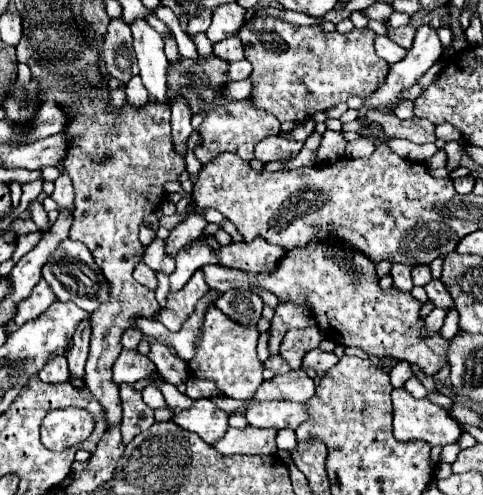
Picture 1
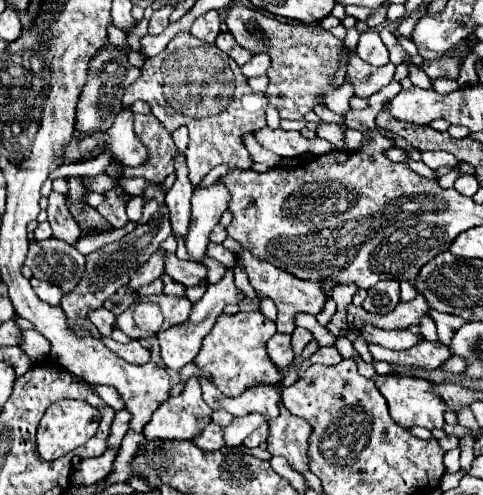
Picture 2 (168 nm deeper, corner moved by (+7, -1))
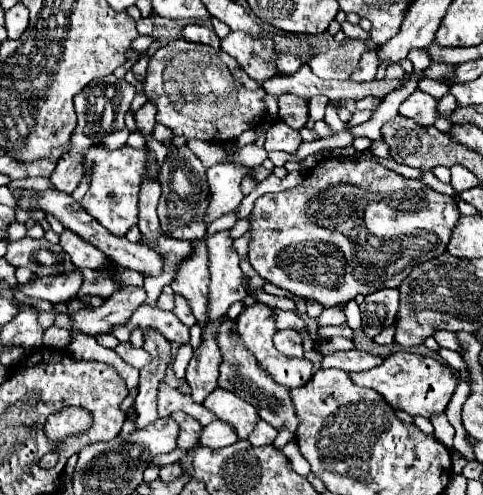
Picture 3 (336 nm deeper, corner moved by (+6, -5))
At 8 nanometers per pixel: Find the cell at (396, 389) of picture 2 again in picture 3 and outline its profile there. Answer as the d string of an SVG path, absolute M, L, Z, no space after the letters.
M406 351L386 357L382 365L374 367L370 371L350 373L350 377L356 385L366 387L366 389L374 389L376 393L380 393L390 407L406 411L412 417L420 415L426 419L430 419L432 415L444 413L444 409L446 409L446 405L458 385L458 379L452 375L452 371L448 367L444 367L442 363L438 363L436 359L406 353Z

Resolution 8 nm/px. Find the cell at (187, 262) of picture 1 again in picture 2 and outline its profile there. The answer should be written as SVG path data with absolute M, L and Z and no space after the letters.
M217 181L211 187L195 189L191 197L191 225L189 225L189 237L185 241L187 251L191 259L201 261L205 255L205 249L209 245L209 233L219 223L221 215L227 211L227 203L231 201L229 189Z

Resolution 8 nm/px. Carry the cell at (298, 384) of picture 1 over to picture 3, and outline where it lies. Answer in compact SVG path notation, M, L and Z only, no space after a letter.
M214 389L204 405L218 415L218 419L232 423L238 431L240 439L248 439L248 435L254 431L254 425L260 421L258 411L252 403L246 403L238 395L226 391L226 389Z

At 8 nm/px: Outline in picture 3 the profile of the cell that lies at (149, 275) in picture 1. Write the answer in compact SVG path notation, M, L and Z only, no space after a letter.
M170 285L162 289L162 293L160 293L158 301L156 301L156 307L164 309L164 311L172 311L172 307L174 307L174 291L172 291Z

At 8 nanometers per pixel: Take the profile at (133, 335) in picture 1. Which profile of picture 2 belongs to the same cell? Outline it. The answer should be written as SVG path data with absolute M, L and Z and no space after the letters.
M101 307L101 309L93 309L93 311L89 311L87 319L99 329L99 333L101 333L103 337L105 337L105 335L111 335L115 315L113 315L109 309L105 309L105 307Z

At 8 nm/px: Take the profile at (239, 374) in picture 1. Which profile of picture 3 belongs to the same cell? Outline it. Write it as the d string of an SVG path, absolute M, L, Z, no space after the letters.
M256 303L256 305L244 309L240 313L240 317L236 319L236 331L234 333L242 341L242 345L246 345L246 349L256 357L258 365L262 365L262 369L274 381L278 381L278 385L286 385L288 389L296 389L296 387L302 387L302 385L306 385L310 381L310 377L312 377L312 363L308 359L288 359L288 357L282 357L274 349L272 337L276 333L276 325L274 325L270 309L264 303Z

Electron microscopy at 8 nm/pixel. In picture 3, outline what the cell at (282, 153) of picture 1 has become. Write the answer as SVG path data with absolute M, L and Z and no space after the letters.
M276 121L268 131L266 131L266 151L286 151L294 153L298 145L302 143L302 137L298 131L290 129L284 121Z

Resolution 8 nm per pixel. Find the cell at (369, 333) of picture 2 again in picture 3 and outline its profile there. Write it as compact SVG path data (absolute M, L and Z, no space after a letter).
M348 301L348 305L346 305L346 319L348 319L348 325L354 331L362 331L362 321L360 321L360 313L358 313L358 303L356 301Z

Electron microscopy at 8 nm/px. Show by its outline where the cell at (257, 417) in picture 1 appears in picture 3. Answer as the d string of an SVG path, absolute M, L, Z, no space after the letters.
M214 421L208 427L204 427L200 445L212 447L212 449L220 449L220 447L234 445L236 441L238 441L238 433L234 433L232 425L226 425L224 421Z

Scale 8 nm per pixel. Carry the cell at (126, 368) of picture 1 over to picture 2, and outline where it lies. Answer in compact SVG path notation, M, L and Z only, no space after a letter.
M101 337L101 341L113 351L117 353L121 359L125 359L127 363L135 363L135 365L143 365L151 359L151 353L147 349L143 349L139 345L139 341L129 341L127 345L121 345L117 341L113 341L111 337Z

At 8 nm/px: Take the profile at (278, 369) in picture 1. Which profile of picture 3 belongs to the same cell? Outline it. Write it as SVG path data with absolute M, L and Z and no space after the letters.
M292 329L278 331L278 333L274 335L274 347L276 347L278 353L282 353L284 357L304 357L302 339L300 339L298 331L292 331Z

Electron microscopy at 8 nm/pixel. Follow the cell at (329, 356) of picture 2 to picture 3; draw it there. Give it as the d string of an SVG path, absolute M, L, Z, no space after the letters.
M336 351L322 359L322 367L338 367L344 371L368 371L372 367L382 365L382 357L374 357L364 351Z

